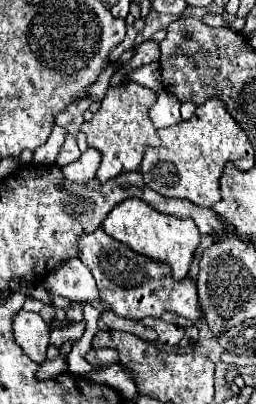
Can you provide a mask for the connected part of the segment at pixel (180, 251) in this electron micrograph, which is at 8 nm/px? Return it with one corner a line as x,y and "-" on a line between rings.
126,199
122,201
120,205
116,205
108,217
104,219
102,223
102,229
114,237
116,241
128,245
130,249
146,255
146,257
152,257
152,259
158,259
158,261
164,261
172,267
172,275
176,279
182,279
188,275
188,269
190,269
190,261
192,261
192,255
200,243
200,233
194,225
194,221
188,221
188,219
178,219
174,215
166,215
166,213
160,213
156,211
154,207
150,207
148,203
144,203
142,199

